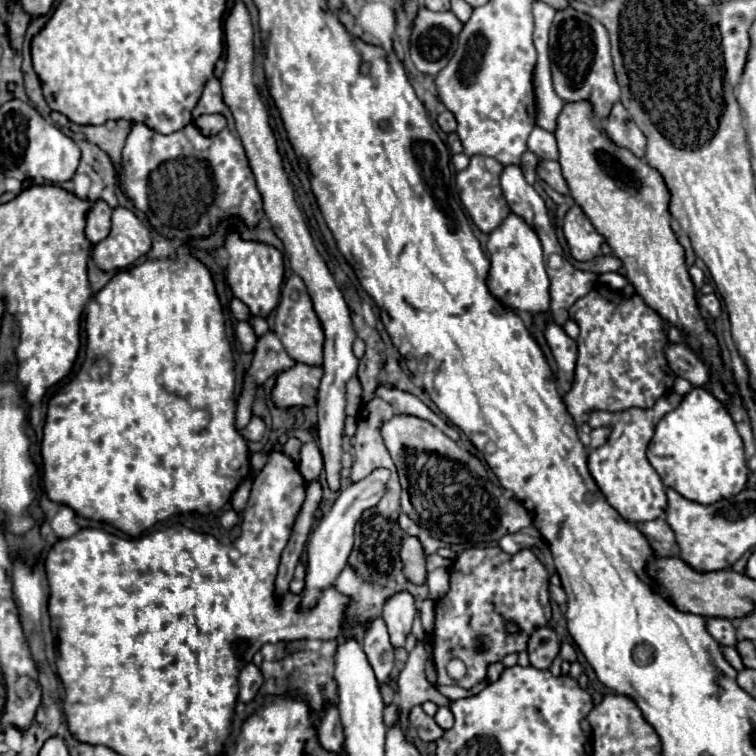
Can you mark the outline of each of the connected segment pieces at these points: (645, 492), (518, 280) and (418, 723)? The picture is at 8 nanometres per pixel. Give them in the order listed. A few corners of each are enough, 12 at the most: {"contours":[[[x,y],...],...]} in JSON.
{"contours":[[[682,396],[620,412],[588,456],[608,504],[634,524],[666,508],[646,458],[658,420]],[[510,214],[488,240],[488,288],[514,312],[548,312],[536,232]],[[422,706],[410,710],[420,740],[434,742],[444,730]]]}

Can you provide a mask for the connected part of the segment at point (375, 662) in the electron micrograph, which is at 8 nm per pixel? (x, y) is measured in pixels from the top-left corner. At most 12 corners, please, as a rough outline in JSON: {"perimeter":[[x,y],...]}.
{"perimeter":[[382,618],[368,624],[362,648],[378,686],[394,666]]}

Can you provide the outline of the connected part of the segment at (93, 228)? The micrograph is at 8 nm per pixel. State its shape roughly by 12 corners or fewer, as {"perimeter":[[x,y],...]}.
{"perimeter":[[102,200],[88,212],[86,238],[98,244],[110,234],[112,208]]}

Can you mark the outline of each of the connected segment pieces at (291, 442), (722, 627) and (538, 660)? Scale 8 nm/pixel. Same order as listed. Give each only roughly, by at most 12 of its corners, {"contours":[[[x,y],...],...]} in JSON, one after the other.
{"contours":[[[288,438],[284,454],[298,462],[302,442],[298,438]],[[708,618],[706,626],[722,646],[738,644],[726,618]],[[552,628],[532,630],[526,650],[534,668],[546,670],[558,656]]]}

